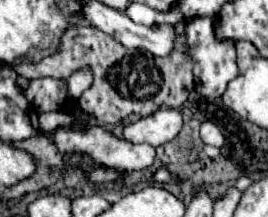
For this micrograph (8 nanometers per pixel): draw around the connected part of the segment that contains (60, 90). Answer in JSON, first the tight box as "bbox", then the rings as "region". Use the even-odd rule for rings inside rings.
{"bbox":[22,79,66,111],"region":[[[32,79],[30,87],[22,91],[38,111],[58,111],[66,99],[66,81]]]}

